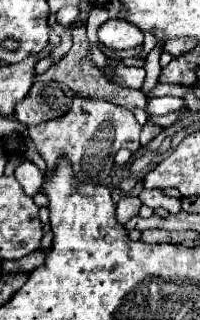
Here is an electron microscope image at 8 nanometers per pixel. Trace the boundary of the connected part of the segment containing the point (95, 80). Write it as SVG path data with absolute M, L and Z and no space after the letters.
M85 26L73 28L73 46L71 46L71 50L69 50L55 66L51 66L47 72L37 75L35 77L35 82L55 80L55 82L67 84L75 96L95 98L95 100L105 100L105 102L123 106L123 108L127 108L127 110L131 110L131 112L133 112L133 108L147 110L147 96L145 96L141 90L121 88L121 86L117 86L117 84L109 82L109 80L101 74L101 70L89 60L89 50L91 50L91 46L89 46L89 40L87 40L87 36L85 36Z

